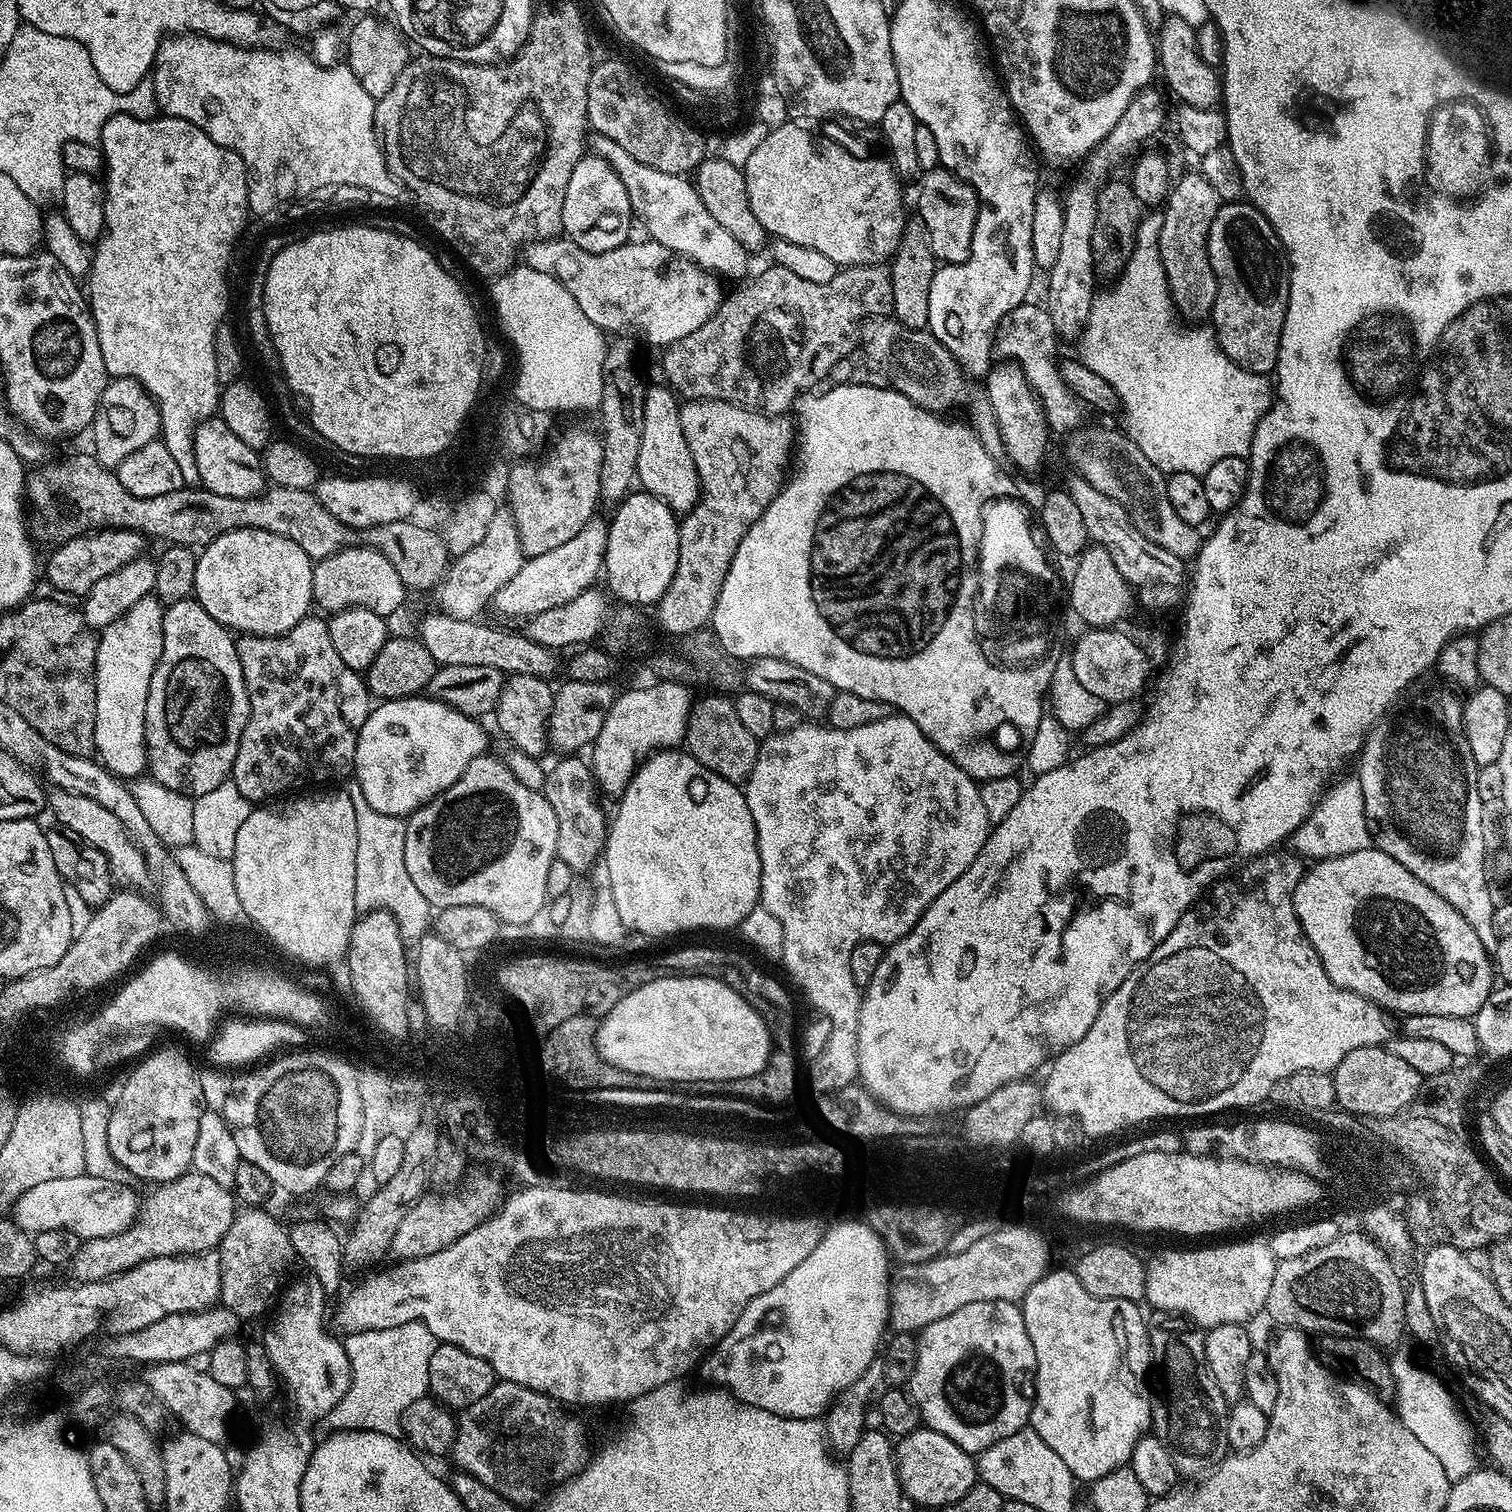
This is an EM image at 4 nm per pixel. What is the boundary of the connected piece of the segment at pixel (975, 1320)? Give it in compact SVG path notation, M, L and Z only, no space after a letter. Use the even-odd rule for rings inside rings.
M983 1300L970 1302L938 1322L921 1328L916 1342L918 1362L914 1374L907 1382L906 1391L920 1412L920 1419L938 1434L946 1434L950 1442L962 1446L962 1450L979 1454L985 1452L994 1442L1010 1438L1019 1428L1029 1423L1032 1414L1032 1400L1029 1387L1029 1373L1035 1369L1034 1342L1026 1334L1024 1313L1011 1300Z

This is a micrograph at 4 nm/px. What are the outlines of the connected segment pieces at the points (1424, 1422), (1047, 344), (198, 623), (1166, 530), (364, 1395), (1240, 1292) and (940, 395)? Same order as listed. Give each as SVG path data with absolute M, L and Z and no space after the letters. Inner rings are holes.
M1408 1356L1391 1357L1390 1371L1396 1388L1396 1404L1394 1411L1400 1421L1442 1462L1442 1470L1446 1470L1449 1482L1455 1482L1469 1476L1477 1467L1476 1444L1478 1448L1478 1432L1472 1429L1470 1421L1464 1417L1462 1409L1456 1405L1452 1392L1432 1372L1419 1368Z
M1031 302L1018 304L1000 319L1000 324L994 329L994 348L1000 352L1005 361L1017 364L1026 374L1030 386L1036 392L1040 405L1044 407L1044 418L1048 421L1053 433L1071 433L1081 427L1080 411L1082 405L1075 394L1068 388L1060 373L1058 355L1056 356L1056 327L1050 318L1047 307Z
M195 598L167 605L164 610L164 649L150 678L150 694L146 698L144 719L144 745L148 748L147 771L151 779L193 798L222 786L231 777L234 758L240 749L242 730L246 730L249 714L250 698L233 633L214 622L214 618L206 614Z
M1081 427L1067 437L1068 456L1072 459L1075 471L1094 490L1102 490L1106 498L1114 498L1130 514L1132 524L1150 542L1162 546L1162 550L1170 550L1179 560L1188 562L1200 553L1202 532L1200 528L1191 528L1182 518L1178 518L1174 506L1170 506L1167 494L1168 482L1165 473L1158 470L1138 450L1138 446L1123 431L1116 428Z
M415 1320L381 1332L345 1335L342 1343L350 1358L352 1384L342 1402L330 1410L326 1424L336 1432L377 1432L385 1438L399 1437L400 1419L406 1406L429 1395L430 1358L438 1343L434 1334Z
M1240 1240L1237 1244L1220 1244L1217 1248L1168 1248L1147 1261L1144 1295L1153 1309L1179 1314L1204 1330L1223 1324L1247 1325L1251 1316L1265 1311L1277 1263L1271 1247L1260 1240Z
M872 318L863 325L866 351L885 372L891 387L895 391L910 398L917 408L924 408L929 414L947 413L947 408L956 408L964 404L968 396L972 399L972 420L977 439L986 446L987 455L1000 458L1005 455L1004 439L1000 433L998 422L994 418L994 410L988 401L987 391L983 387L972 388L968 392L968 380L965 369L961 368L956 357L942 346L931 331L922 328L907 328L895 318Z

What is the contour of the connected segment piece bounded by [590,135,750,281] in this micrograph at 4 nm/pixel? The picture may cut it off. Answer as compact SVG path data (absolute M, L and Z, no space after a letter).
M595 135L593 139L593 144L592 141L590 144L593 153L607 161L618 174L627 190L627 197L630 198L633 217L639 223L640 220L644 223L651 239L680 256L685 256L687 260L692 260L701 268L715 272L721 278L729 276L732 280L743 281L749 275L750 252L721 223L714 220L703 205L702 198L698 198L695 185L687 177L662 172L635 160L629 152L625 152L617 142L608 137Z

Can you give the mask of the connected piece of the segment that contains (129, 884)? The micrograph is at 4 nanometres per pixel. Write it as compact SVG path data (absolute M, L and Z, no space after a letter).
M52 788L47 793L46 804L50 812L52 808L53 814L56 815L55 823L59 827L74 830L74 834L78 834L90 846L94 846L98 850L102 850L102 854L106 854L112 871L112 879L117 885L128 890L144 890L147 884L149 887L148 866L142 850L130 838L130 834L124 829L122 822L118 822L118 818L114 818L114 814L110 814L110 810L106 810L106 806L98 806L98 802L94 802L92 798L75 796L73 792L67 792L61 788Z

